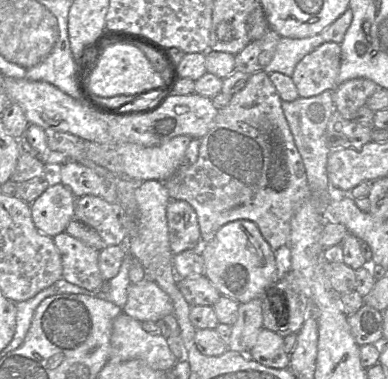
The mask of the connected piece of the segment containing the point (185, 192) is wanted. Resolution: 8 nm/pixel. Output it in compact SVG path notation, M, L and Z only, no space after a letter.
M259 71L251 74L244 88L232 95L227 106L218 110L218 114L212 128L200 139L199 153L196 162L190 166L182 166L181 164L178 170L164 182L170 199L184 200L195 210L202 243L209 241L212 236L226 223L240 219L254 222L258 226L263 238L268 242L274 251L279 249L281 246L286 246L289 243L292 217L300 205L311 197L311 191L308 185L302 157L295 145L293 135L282 110L282 101L283 100L280 98L267 73L264 71Z

